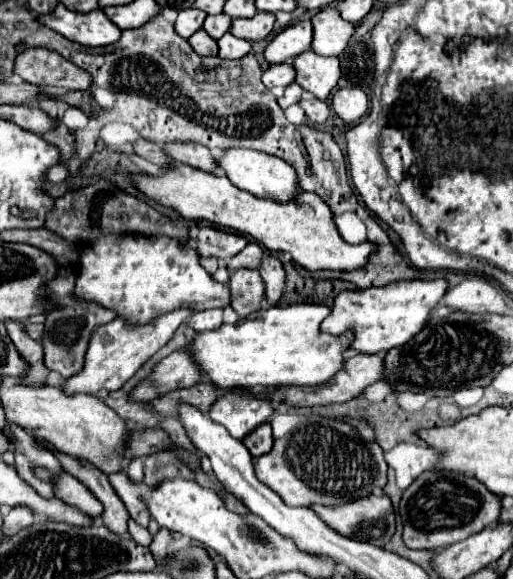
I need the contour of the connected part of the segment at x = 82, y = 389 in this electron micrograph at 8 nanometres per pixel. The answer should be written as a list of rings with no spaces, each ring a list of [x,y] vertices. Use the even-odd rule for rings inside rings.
[[[176,309],[176,311],[170,311],[166,313],[164,317],[158,317],[156,321],[152,321],[150,325],[142,327],[140,329],[136,327],[126,327],[126,323],[122,319],[112,319],[110,323],[98,327],[94,333],[92,333],[92,339],[90,339],[90,347],[88,347],[88,353],[86,353],[86,361],[84,361],[84,367],[80,373],[76,373],[74,377],[68,377],[60,389],[66,393],[66,395],[76,395],[76,393],[88,393],[88,395],[94,395],[98,393],[100,389],[106,389],[106,391],[116,391],[120,389],[158,349],[162,349],[174,335],[174,331],[178,329],[178,325],[190,315],[192,311],[188,309]]]

